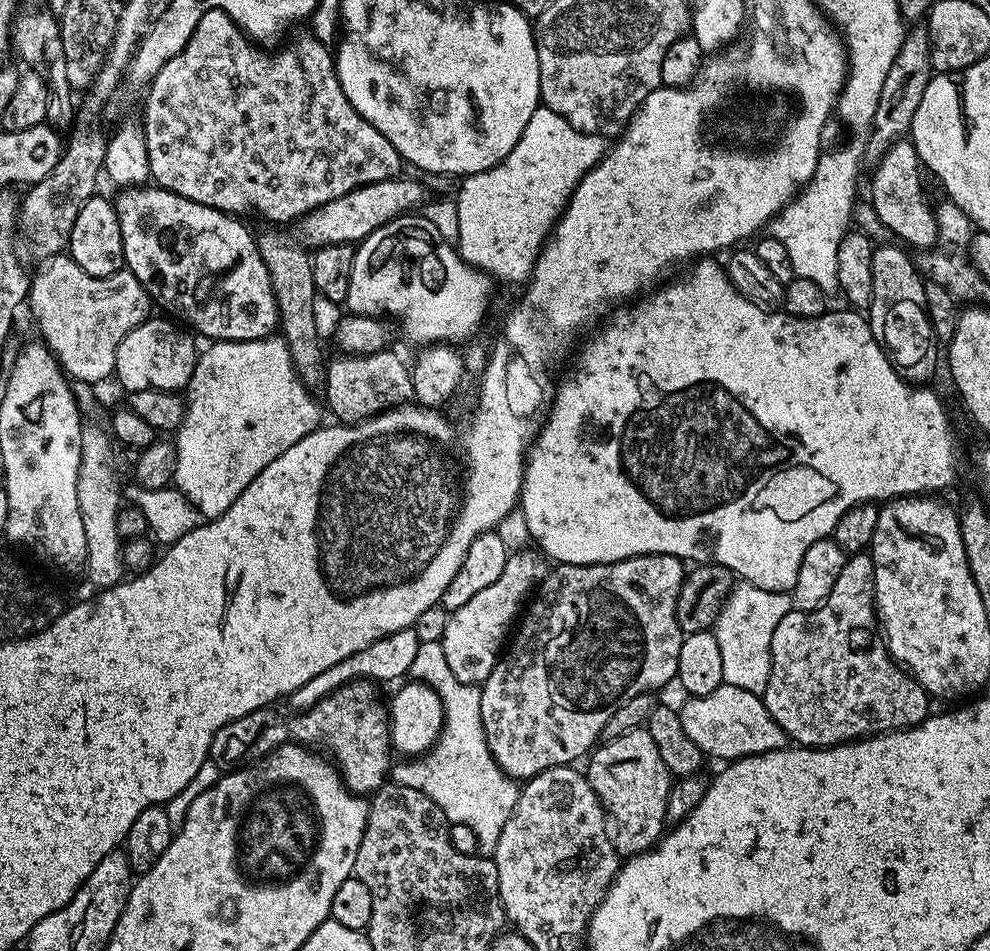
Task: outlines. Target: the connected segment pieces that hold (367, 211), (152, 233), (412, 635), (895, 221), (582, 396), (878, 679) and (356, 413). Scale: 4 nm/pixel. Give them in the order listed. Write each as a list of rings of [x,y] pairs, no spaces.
[[[389,178],[382,182],[367,184],[358,190],[350,190],[350,194],[342,194],[342,198],[334,198],[334,202],[326,202],[318,206],[312,212],[300,217],[298,227],[300,227],[301,237],[299,236],[299,239],[313,249],[327,244],[355,246],[374,230],[389,224],[391,220],[415,213],[425,203],[424,188],[416,180],[404,179]]]
[[[159,186],[125,187],[119,194],[121,196],[115,197],[114,203],[118,226],[122,230],[124,268],[138,278],[140,285],[159,307],[161,304],[166,311],[177,316],[177,321],[185,320],[193,333],[201,332],[212,342],[263,340],[277,331],[280,314],[270,274],[259,253],[256,236],[240,221],[243,219],[190,202],[190,198],[182,198]]]
[[[413,627],[394,630],[394,634],[386,634],[386,638],[378,638],[378,642],[366,646],[365,650],[352,654],[349,658],[344,658],[341,662],[336,662],[327,670],[322,670],[321,674],[316,674],[304,683],[298,690],[288,697],[289,707],[293,711],[308,711],[325,697],[332,695],[343,684],[348,684],[356,679],[369,679],[375,683],[399,681],[411,673],[415,655],[418,654],[418,646],[421,644],[418,634]]]
[[[905,138],[893,144],[892,149],[875,165],[873,172],[876,172],[872,176],[871,211],[874,216],[889,233],[893,232],[897,236],[897,241],[905,240],[900,242],[909,249],[927,250],[933,247],[936,242],[936,213],[926,190],[924,194],[924,184],[920,181],[922,165],[911,139]]]
[[[701,258],[691,265],[692,273],[689,276],[684,276],[681,280],[676,280],[677,278],[669,279],[663,286],[657,287],[647,298],[637,299],[631,306],[617,307],[607,317],[606,323],[597,327],[579,345],[574,356],[576,365],[569,370],[568,377],[564,381],[559,381],[556,384],[556,394],[552,398],[552,407],[548,409],[546,419],[543,421],[540,431],[537,432],[535,440],[532,441],[531,448],[526,453],[524,481],[522,482],[518,505],[519,511],[521,513],[524,511],[524,524],[528,527],[529,534],[536,539],[537,545],[535,544],[535,547],[549,561],[556,564],[609,564],[635,556],[648,556],[652,552],[654,554],[670,554],[671,556],[677,556],[679,560],[695,562],[697,565],[717,564],[726,567],[734,577],[741,581],[758,584],[762,590],[782,592],[785,591],[786,586],[798,582],[798,566],[800,564],[797,562],[796,556],[806,554],[806,550],[810,550],[810,546],[814,542],[831,537],[834,526],[838,526],[838,518],[842,518],[842,514],[853,508],[855,504],[887,502],[897,500],[900,496],[940,494],[943,488],[948,488],[955,482],[956,436],[952,433],[952,420],[948,417],[948,412],[944,409],[939,394],[931,392],[931,387],[928,386],[913,386],[896,373],[896,367],[890,363],[888,355],[882,350],[882,346],[878,346],[878,342],[872,333],[872,327],[869,326],[867,319],[859,311],[835,312],[835,310],[829,310],[815,320],[814,318],[790,316],[783,310],[759,308],[757,304],[750,303],[730,283],[725,265],[723,263],[715,264],[714,261],[715,259],[712,258]]]
[[[867,551],[849,555],[842,566],[842,574],[838,574],[838,582],[834,582],[834,590],[813,612],[791,611],[778,622],[778,630],[774,630],[774,642],[770,642],[772,651],[772,665],[770,666],[770,682],[766,682],[766,690],[762,697],[766,710],[770,710],[770,718],[782,726],[782,730],[788,735],[789,741],[795,742],[802,748],[832,748],[835,744],[847,744],[866,736],[878,736],[881,732],[899,732],[901,728],[913,728],[918,726],[930,715],[928,703],[930,697],[927,690],[918,683],[913,676],[908,675],[888,653],[888,647],[878,631],[876,623],[876,599],[874,598],[874,562]]]
[[[392,350],[366,354],[365,356],[337,355],[337,360],[329,359],[326,367],[325,386],[322,396],[328,399],[328,408],[333,412],[335,419],[341,424],[357,424],[368,420],[379,412],[386,412],[390,408],[399,408],[413,399],[412,373],[407,363],[403,364]]]

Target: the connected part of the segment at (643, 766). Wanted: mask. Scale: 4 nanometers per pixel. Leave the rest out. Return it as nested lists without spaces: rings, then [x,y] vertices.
[[[635,728],[601,743],[588,762],[586,775],[590,786],[594,794],[598,794],[611,823],[620,827],[614,832],[617,853],[627,858],[647,852],[666,831],[666,798],[673,785],[666,762],[662,762],[662,754],[658,754],[658,746],[654,746],[654,738],[650,738],[644,728]]]

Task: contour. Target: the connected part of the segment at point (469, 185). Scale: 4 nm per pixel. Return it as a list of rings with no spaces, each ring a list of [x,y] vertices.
[[[543,106],[536,108],[534,114],[530,114],[530,122],[526,122],[526,130],[522,130],[522,138],[518,138],[518,146],[514,146],[502,162],[459,181],[460,193],[454,196],[458,206],[458,238],[454,244],[460,255],[472,267],[488,273],[493,281],[505,280],[508,284],[523,285],[531,276],[532,267],[578,182],[582,182],[584,175],[607,156],[609,147],[609,137],[579,132],[562,118],[562,114],[554,114],[554,110]]]

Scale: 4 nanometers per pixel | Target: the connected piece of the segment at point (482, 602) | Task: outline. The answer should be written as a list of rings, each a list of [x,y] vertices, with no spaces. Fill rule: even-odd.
[[[513,551],[506,558],[502,575],[492,585],[483,588],[479,594],[474,594],[474,598],[470,598],[466,606],[451,609],[440,645],[446,654],[446,666],[450,666],[450,671],[454,678],[458,678],[458,682],[483,685],[484,679],[490,674],[490,670],[494,670],[496,661],[500,659],[502,649],[526,601],[547,578],[550,571],[549,561],[539,551],[531,551]]]

